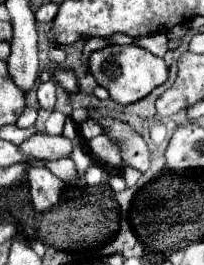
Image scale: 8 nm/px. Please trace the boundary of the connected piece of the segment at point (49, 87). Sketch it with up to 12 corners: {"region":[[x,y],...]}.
{"region":[[47,81],[37,89],[39,107],[53,111],[55,83]]}

